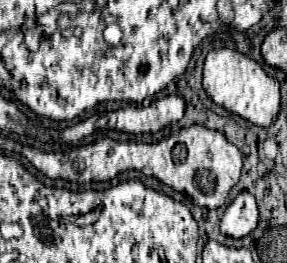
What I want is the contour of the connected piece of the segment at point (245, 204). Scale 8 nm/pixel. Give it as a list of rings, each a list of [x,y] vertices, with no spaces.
[[[247,191],[237,195],[237,199],[225,209],[221,217],[221,233],[241,239],[247,237],[259,223],[259,209],[255,197]]]

